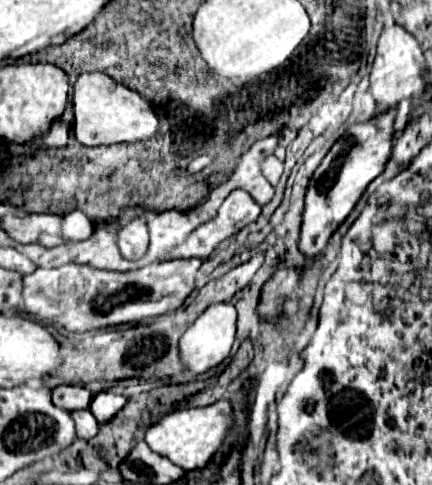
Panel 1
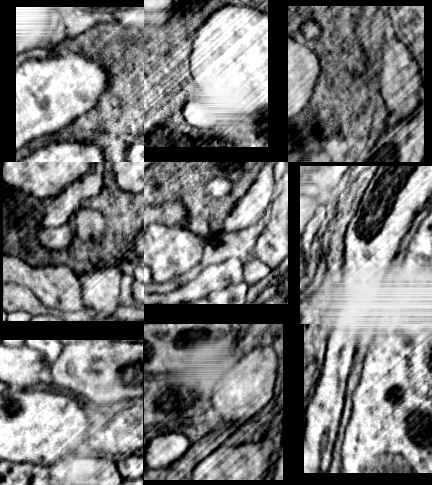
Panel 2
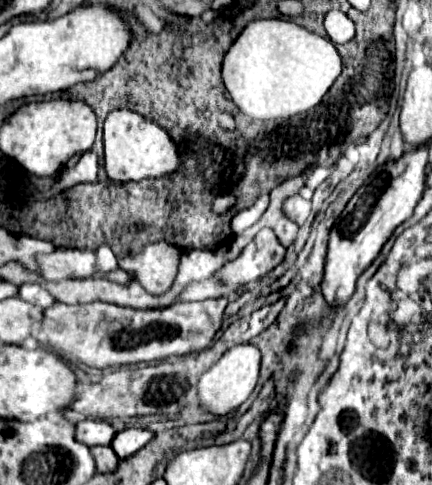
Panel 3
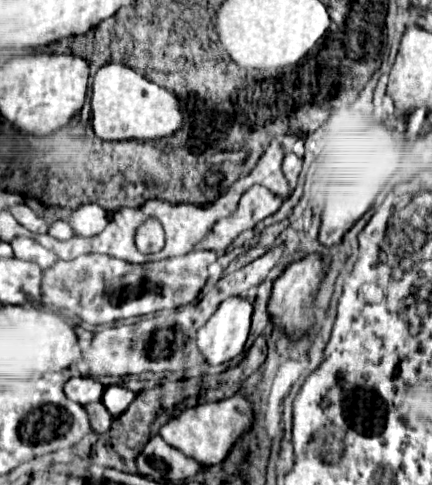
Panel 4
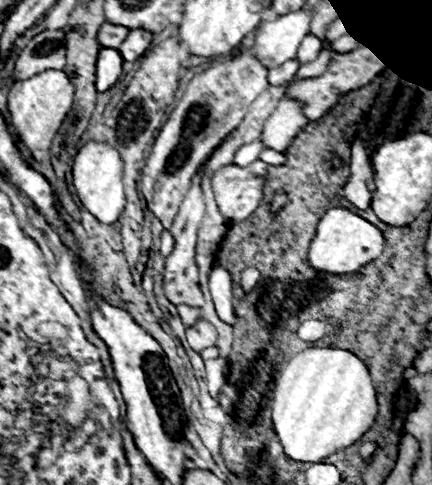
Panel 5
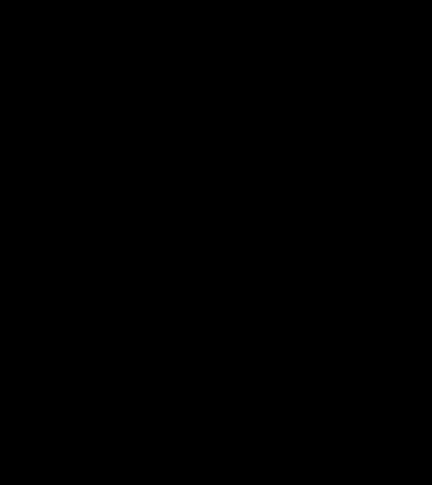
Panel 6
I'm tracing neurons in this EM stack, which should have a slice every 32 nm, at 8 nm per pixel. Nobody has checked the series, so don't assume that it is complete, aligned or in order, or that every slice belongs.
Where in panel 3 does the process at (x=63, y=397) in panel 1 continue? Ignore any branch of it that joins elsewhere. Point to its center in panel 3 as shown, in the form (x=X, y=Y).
(x=92, y=434)

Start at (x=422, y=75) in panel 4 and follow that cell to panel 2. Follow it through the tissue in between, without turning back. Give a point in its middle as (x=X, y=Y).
(x=401, y=85)

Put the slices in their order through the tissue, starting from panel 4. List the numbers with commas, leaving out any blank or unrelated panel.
4, 1, 3, 5, 2

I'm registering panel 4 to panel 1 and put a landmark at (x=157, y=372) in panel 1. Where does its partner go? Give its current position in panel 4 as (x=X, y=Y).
(x=171, y=365)

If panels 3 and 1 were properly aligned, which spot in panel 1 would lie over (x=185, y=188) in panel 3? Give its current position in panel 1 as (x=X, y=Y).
(x=157, y=149)

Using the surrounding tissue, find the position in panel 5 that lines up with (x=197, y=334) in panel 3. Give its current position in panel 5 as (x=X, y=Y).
(x=156, y=183)

